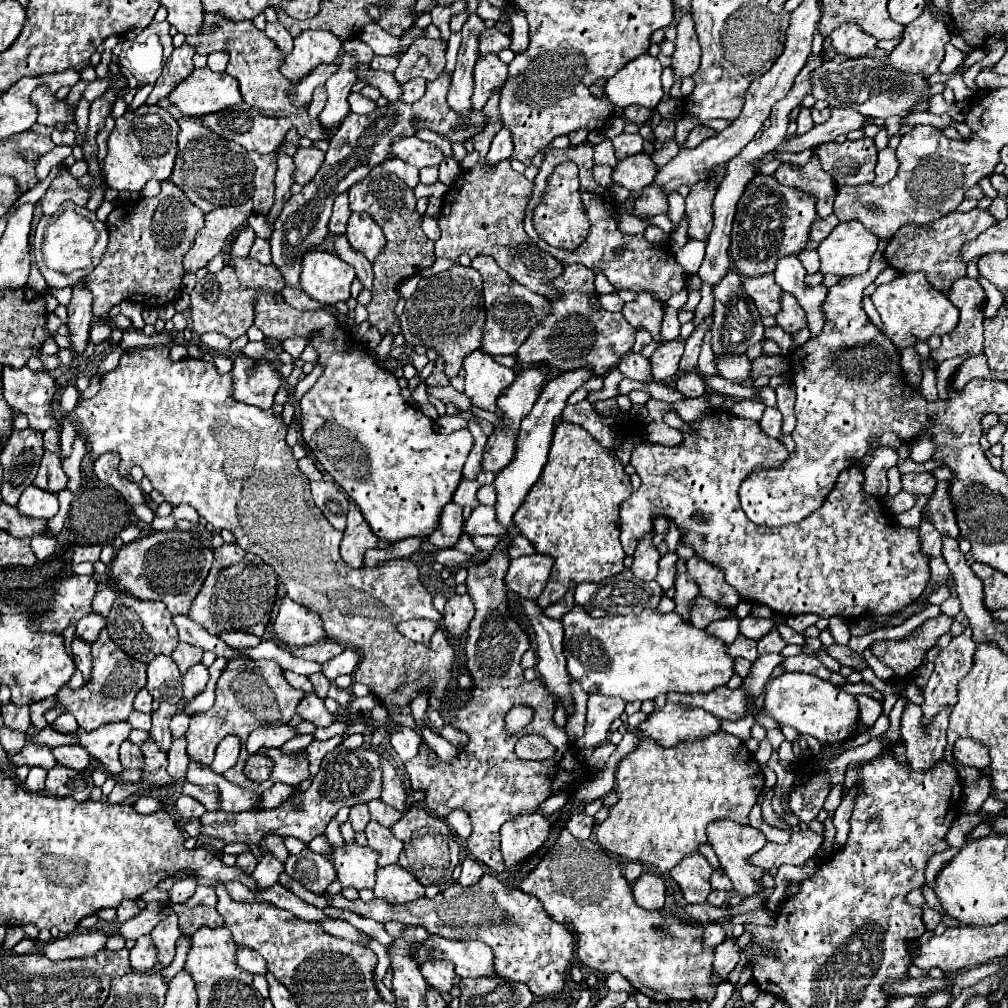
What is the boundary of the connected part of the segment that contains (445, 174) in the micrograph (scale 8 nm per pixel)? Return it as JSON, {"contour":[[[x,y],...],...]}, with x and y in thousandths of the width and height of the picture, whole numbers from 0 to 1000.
{"contour":[[[441,157],[439,163],[436,163],[436,181],[441,185],[447,185],[455,175],[455,171],[457,171],[457,165],[449,157]]]}

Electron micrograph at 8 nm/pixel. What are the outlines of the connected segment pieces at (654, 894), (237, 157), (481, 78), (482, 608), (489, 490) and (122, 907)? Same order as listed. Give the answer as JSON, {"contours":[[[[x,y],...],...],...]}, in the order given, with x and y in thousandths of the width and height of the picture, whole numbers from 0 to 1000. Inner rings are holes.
{"contours":[[[[636,867],[628,877],[628,889],[640,903],[656,903],[660,897],[660,877],[650,867]]],[[[184,117],[182,123],[178,123],[178,151],[168,179],[180,187],[186,198],[199,206],[203,212],[219,204],[235,204],[243,200],[251,200],[251,210],[267,212],[273,200],[273,151],[245,151],[241,145],[225,141],[219,135],[215,135],[213,141],[213,135],[215,133],[209,131],[199,119]]],[[[481,56],[471,63],[471,91],[467,97],[469,107],[479,107],[491,89],[497,89],[503,81],[503,63],[495,56]]],[[[497,540],[487,548],[487,554],[475,562],[465,562],[465,569],[463,569],[463,589],[467,591],[469,599],[471,599],[471,613],[467,615],[465,627],[463,627],[463,639],[461,639],[461,649],[463,649],[463,657],[461,663],[469,675],[467,681],[467,692],[463,694],[463,698],[453,704],[447,712],[447,720],[461,726],[463,728],[463,736],[453,740],[453,750],[447,754],[426,754],[426,740],[418,738],[416,746],[410,754],[406,754],[402,758],[402,764],[406,768],[408,774],[408,782],[410,784],[418,784],[422,786],[422,798],[424,802],[436,810],[441,812],[443,808],[447,808],[449,804],[459,804],[465,808],[467,817],[469,817],[469,827],[463,833],[463,841],[465,845],[471,849],[471,853],[483,857],[487,863],[491,865],[501,865],[501,857],[497,851],[497,843],[495,843],[495,821],[497,817],[501,817],[503,813],[509,813],[513,810],[519,808],[527,808],[531,806],[531,802],[543,794],[545,790],[551,790],[555,786],[566,788],[570,784],[570,780],[582,772],[584,762],[578,760],[576,752],[574,752],[574,744],[568,736],[564,736],[561,722],[553,720],[549,714],[549,706],[551,706],[551,688],[545,688],[539,675],[533,677],[523,677],[519,671],[519,663],[517,663],[517,651],[521,649],[521,645],[525,643],[525,631],[513,621],[513,617],[507,613],[505,607],[505,595],[503,595],[503,581],[501,581],[501,567],[505,563],[505,552],[503,546],[495,546]],[[509,700],[525,700],[529,704],[529,714],[511,728],[505,728],[501,724],[501,710]],[[523,728],[537,728],[539,732],[543,732],[555,746],[555,758],[551,758],[549,754],[543,756],[527,756],[527,754],[515,754],[511,748],[511,738],[517,730]]],[[[485,480],[485,482],[479,482],[475,488],[473,488],[473,496],[477,500],[485,500],[485,502],[491,502],[493,498],[493,492],[491,492],[491,484]]],[[[122,893],[122,895],[118,897],[118,901],[116,901],[116,913],[118,913],[118,917],[130,913],[130,911],[136,909],[136,907],[138,907],[138,899],[136,899],[134,893]]]]}

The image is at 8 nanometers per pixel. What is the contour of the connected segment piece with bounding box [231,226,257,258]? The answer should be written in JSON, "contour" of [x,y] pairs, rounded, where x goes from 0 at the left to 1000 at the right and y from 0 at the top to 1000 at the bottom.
{"contour":[[[247,224],[245,228],[239,228],[237,230],[237,234],[235,234],[235,238],[233,238],[233,242],[231,242],[231,250],[229,250],[229,256],[241,256],[241,254],[247,254],[247,248],[249,248],[249,244],[251,244],[251,240],[253,240],[253,228]]]}

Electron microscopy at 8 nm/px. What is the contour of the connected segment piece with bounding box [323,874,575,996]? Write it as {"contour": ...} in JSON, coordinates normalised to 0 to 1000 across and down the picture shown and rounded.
{"contour":[[[481,867],[471,881],[447,877],[432,891],[416,891],[400,899],[392,899],[374,891],[360,895],[358,891],[344,893],[340,887],[328,889],[322,885],[320,889],[328,901],[370,911],[378,917],[394,913],[402,919],[418,919],[426,927],[436,927],[445,933],[477,933],[491,944],[493,966],[503,972],[523,976],[523,980],[533,988],[555,986],[559,982],[561,968],[570,956],[570,931],[566,925],[559,917],[549,915],[531,889],[523,889],[513,881],[503,881],[485,867]]]}

